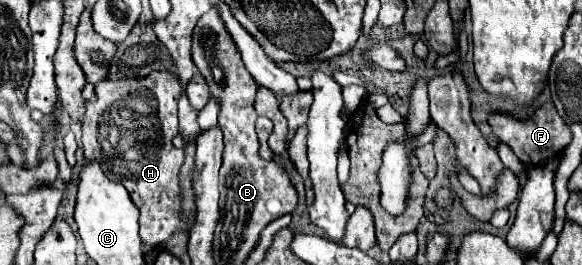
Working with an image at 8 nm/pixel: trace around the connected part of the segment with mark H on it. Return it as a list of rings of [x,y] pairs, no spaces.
[[[167,70],[151,72],[147,78],[141,78],[141,84],[143,84],[143,80],[145,80],[145,84],[149,84],[149,88],[145,86],[145,90],[141,90],[141,96],[147,98],[147,102],[149,102],[149,110],[139,110],[139,112],[141,112],[141,114],[151,114],[151,116],[137,116],[137,78],[135,78],[135,80],[119,80],[119,82],[107,82],[107,80],[101,80],[99,84],[95,84],[95,96],[97,96],[97,100],[93,100],[93,102],[85,102],[85,116],[83,116],[83,122],[81,122],[81,128],[83,128],[83,138],[81,138],[81,140],[83,140],[83,148],[85,148],[85,158],[89,158],[89,160],[97,160],[97,162],[101,164],[101,168],[103,168],[109,176],[119,176],[121,182],[123,182],[123,186],[125,186],[127,192],[131,194],[133,204],[135,204],[135,206],[139,208],[139,212],[141,212],[141,216],[139,216],[139,236],[141,236],[141,242],[143,242],[145,246],[157,246],[157,244],[165,242],[173,232],[183,232],[183,230],[187,228],[187,226],[183,224],[183,220],[179,218],[179,216],[181,216],[179,168],[181,168],[181,164],[183,164],[183,150],[177,150],[177,148],[171,144],[173,136],[177,134],[177,96],[179,96],[181,88],[179,88],[179,82],[173,78],[173,74],[167,72]]]

